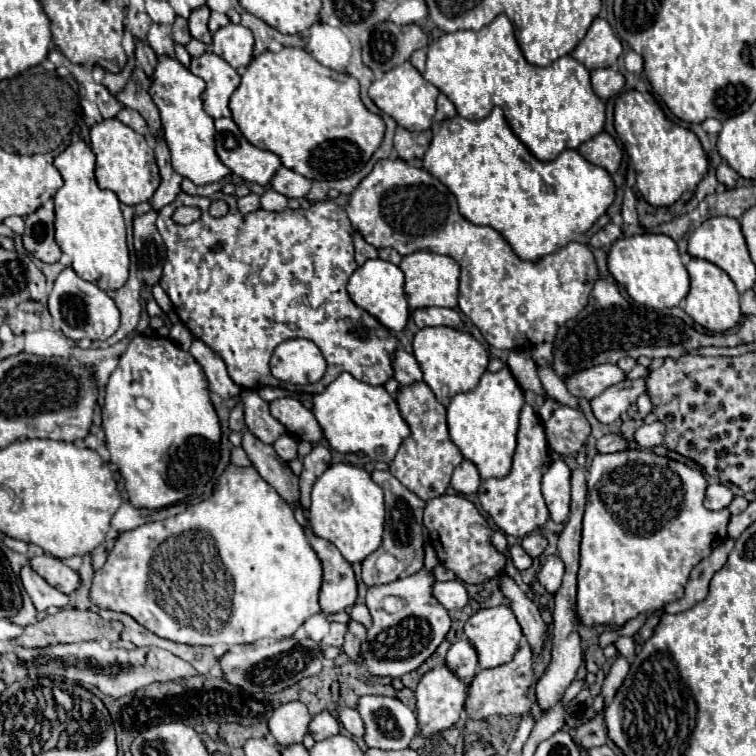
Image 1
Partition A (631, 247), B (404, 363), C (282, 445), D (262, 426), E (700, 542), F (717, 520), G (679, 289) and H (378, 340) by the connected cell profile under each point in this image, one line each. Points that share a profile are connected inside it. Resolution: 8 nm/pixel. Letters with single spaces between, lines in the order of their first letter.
A G
B
C
D
E F
H

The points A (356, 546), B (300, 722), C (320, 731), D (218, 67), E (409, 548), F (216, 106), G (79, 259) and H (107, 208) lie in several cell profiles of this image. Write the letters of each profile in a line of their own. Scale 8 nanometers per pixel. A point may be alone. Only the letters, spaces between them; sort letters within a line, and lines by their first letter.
A
B
C
D F
E
G H

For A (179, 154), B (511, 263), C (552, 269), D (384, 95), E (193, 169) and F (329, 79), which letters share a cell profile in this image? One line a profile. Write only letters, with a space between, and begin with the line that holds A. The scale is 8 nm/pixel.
A E
B C
D
F

